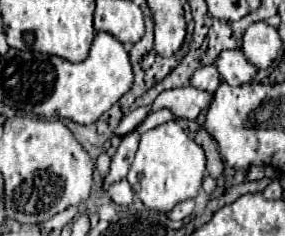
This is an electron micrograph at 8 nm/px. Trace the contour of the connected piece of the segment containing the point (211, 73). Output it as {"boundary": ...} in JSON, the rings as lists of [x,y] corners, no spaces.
{"boundary":[[[207,65],[207,67],[201,67],[193,73],[193,79],[191,79],[191,85],[201,89],[201,91],[207,91],[207,93],[215,93],[221,85],[221,77],[219,77],[219,71],[215,65]]]}

